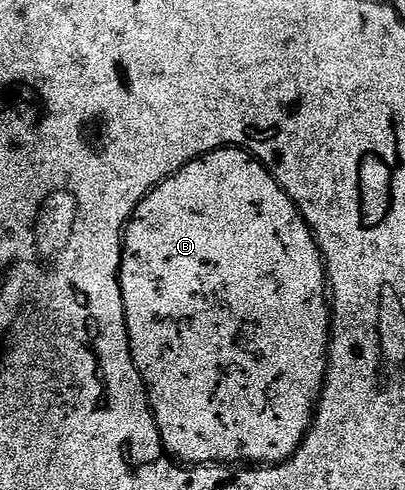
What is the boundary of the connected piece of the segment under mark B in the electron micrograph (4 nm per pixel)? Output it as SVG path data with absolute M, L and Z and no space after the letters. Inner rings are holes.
M226 146L216 148L199 160L192 160L190 164L184 164L175 174L171 174L161 184L156 184L139 202L139 206L133 211L133 217L125 225L125 234L121 245L121 293L123 294L123 306L125 307L125 321L127 322L127 334L129 345L135 366L139 370L141 380L145 383L145 392L149 395L149 409L157 423L157 429L161 435L161 444L166 452L174 460L185 466L268 466L281 464L289 460L297 453L297 448L305 441L305 435L309 432L309 426L313 423L317 411L317 402L321 398L321 391L325 388L325 375L329 365L329 334L331 331L331 297L327 291L327 277L325 274L325 259L321 256L321 247L313 236L313 231L306 224L303 214L298 210L296 202L289 197L279 186L277 179L269 173L261 161L243 148Z

